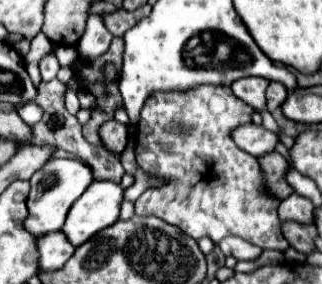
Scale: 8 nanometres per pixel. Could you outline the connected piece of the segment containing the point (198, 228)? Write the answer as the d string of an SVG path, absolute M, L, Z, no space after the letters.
M201 84L187 92L175 90L151 94L141 110L141 120L137 124L135 156L137 164L145 172L169 178L169 184L163 188L143 192L143 196L135 202L135 214L137 216L153 214L165 220L167 224L179 226L185 234L189 234L195 240L209 236L217 244L225 236L239 236L263 250L281 250L281 252L287 250L289 242L281 236L279 230L279 216L277 216L279 200L273 200L273 196L269 196L263 190L257 158L249 156L247 152L241 152L229 136L233 128L251 122L251 114L253 108L241 102L237 96L233 96L229 86Z

